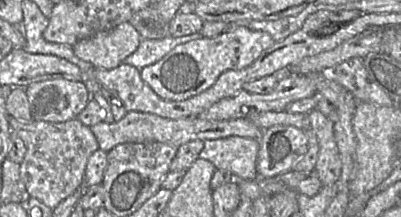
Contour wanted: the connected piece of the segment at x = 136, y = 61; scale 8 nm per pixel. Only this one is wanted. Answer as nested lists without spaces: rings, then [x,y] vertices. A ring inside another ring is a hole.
[[[197,32],[182,37],[174,37],[169,34],[167,37],[158,40],[142,39],[136,51],[129,55],[123,63],[141,70],[148,65],[158,62],[176,46],[201,39],[202,37],[204,37],[202,33]]]

